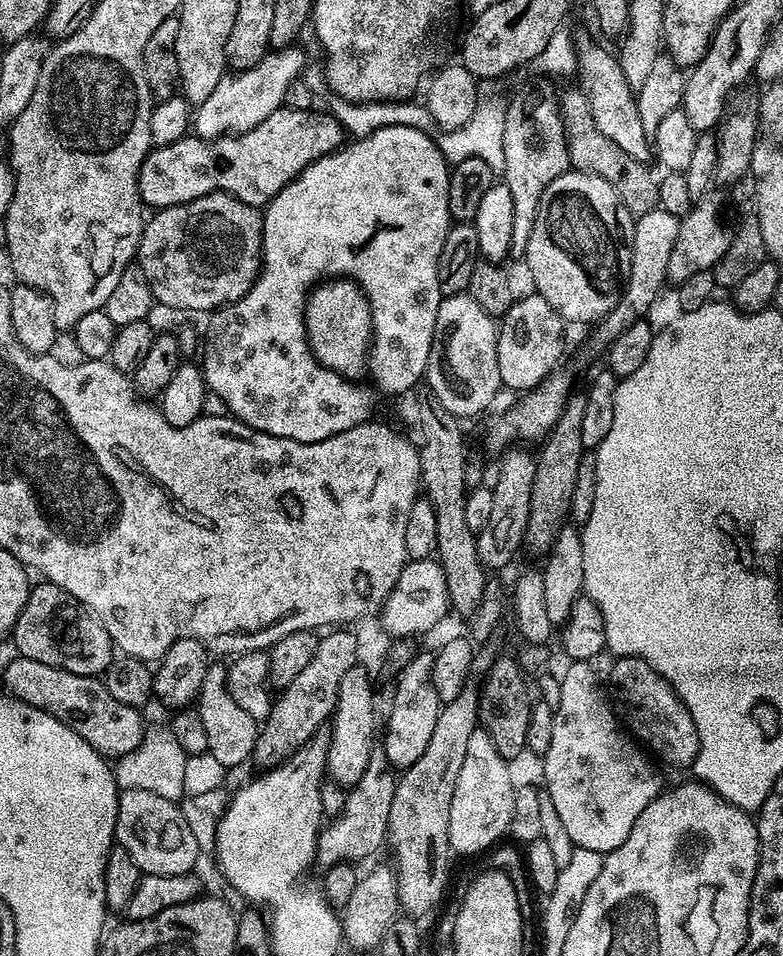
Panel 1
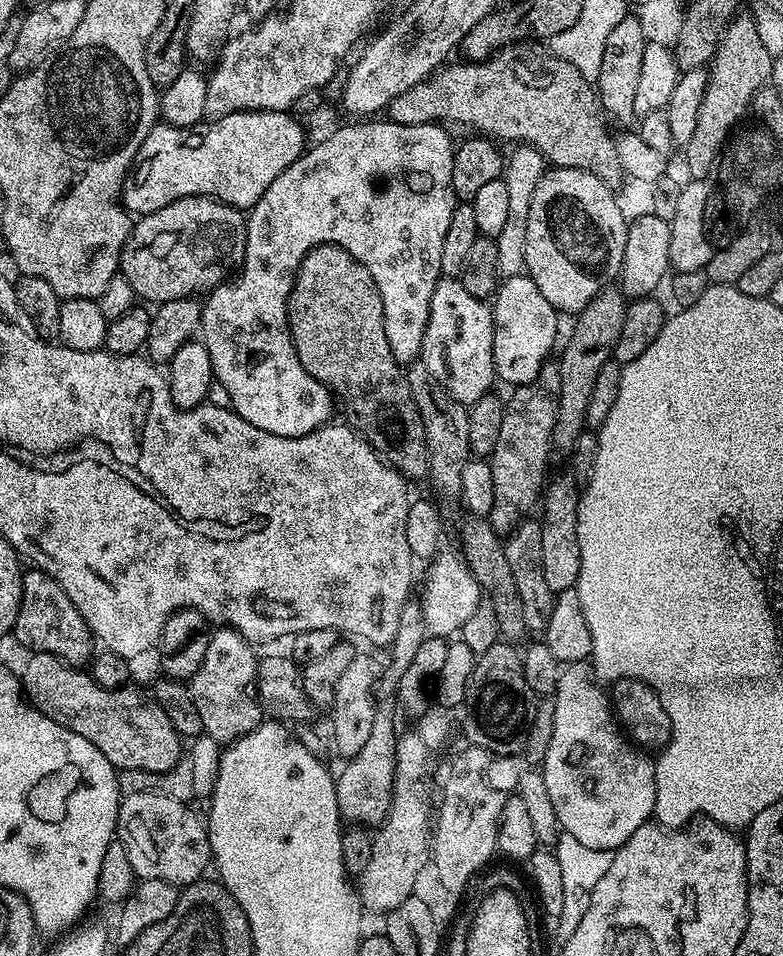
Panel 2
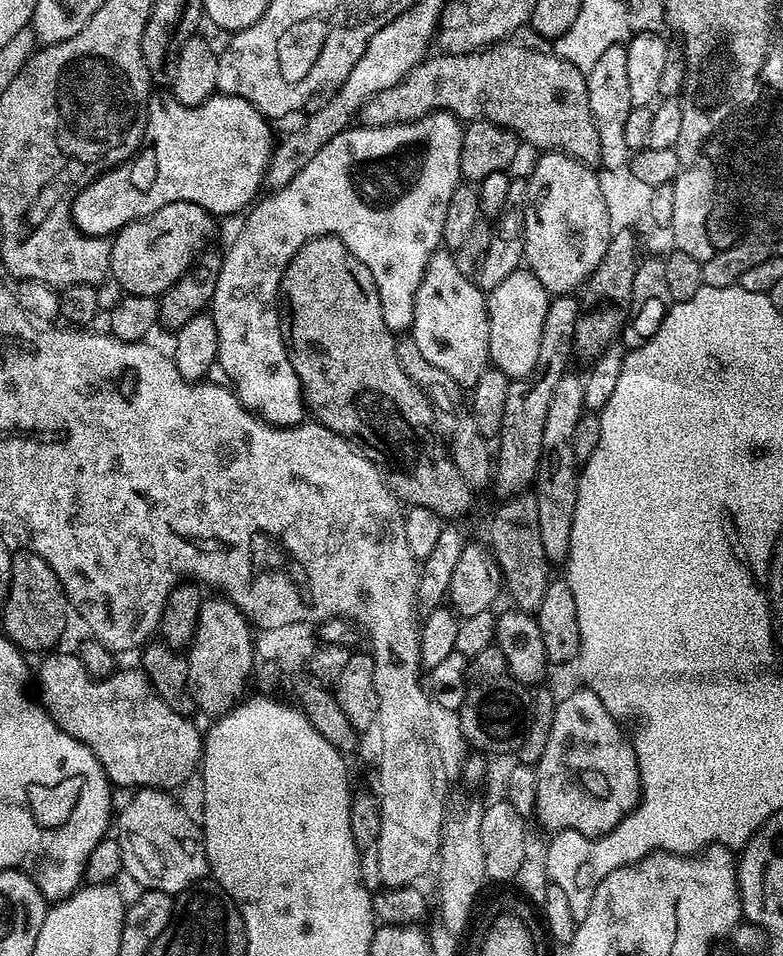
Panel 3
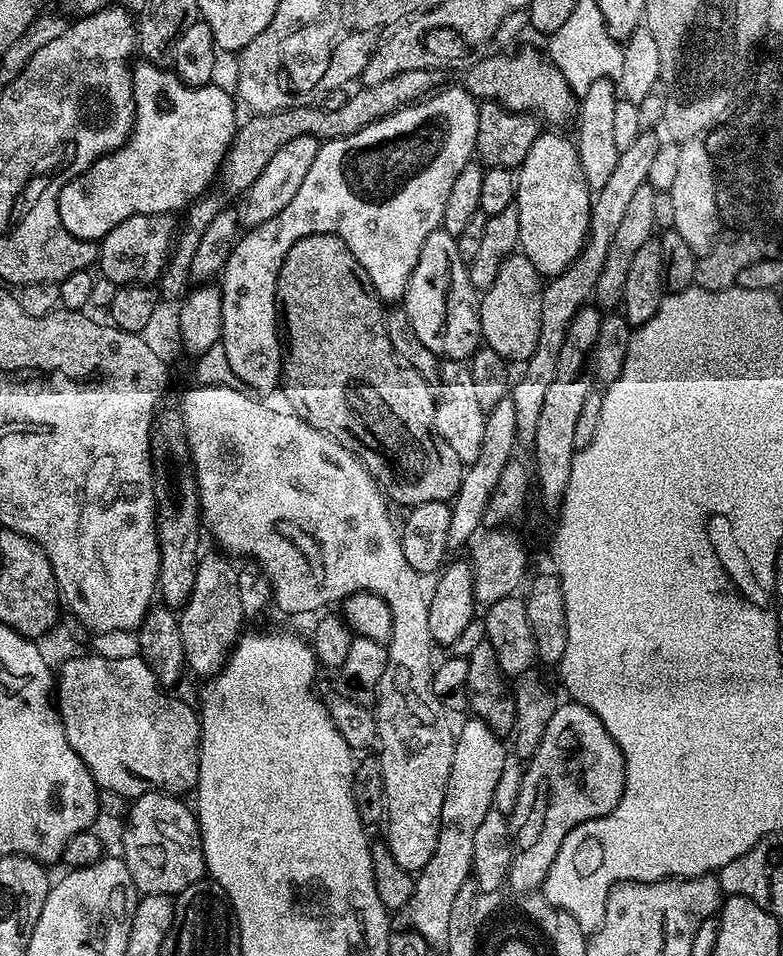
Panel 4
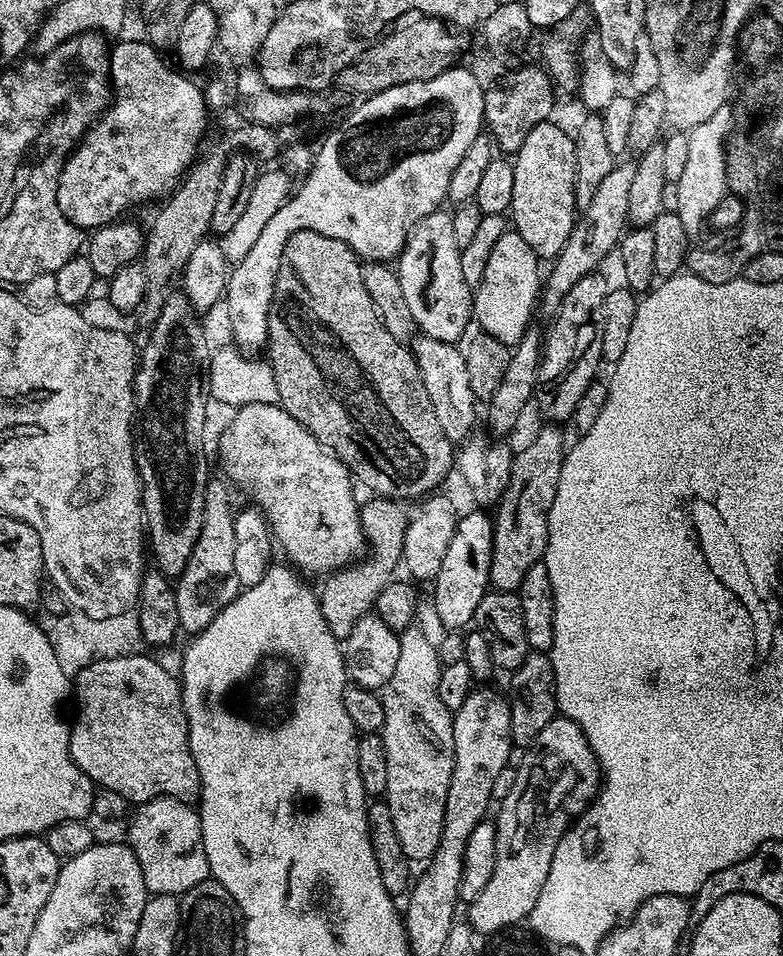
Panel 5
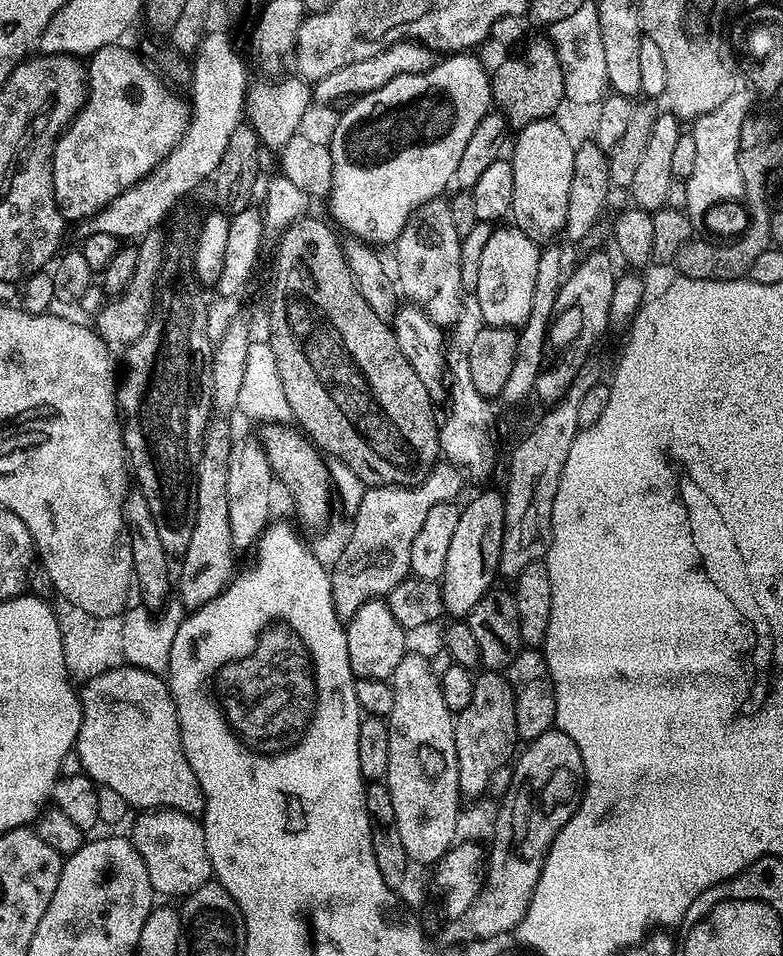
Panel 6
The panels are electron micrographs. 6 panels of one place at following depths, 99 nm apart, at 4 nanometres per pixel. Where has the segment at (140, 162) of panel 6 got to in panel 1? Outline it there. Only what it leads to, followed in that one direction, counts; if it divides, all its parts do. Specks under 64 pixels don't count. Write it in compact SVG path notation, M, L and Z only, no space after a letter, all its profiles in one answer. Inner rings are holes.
M281 106L274 110L274 114L270 114L270 118L266 118L266 122L258 122L258 126L249 132L222 136L211 142L189 134L170 146L153 147L140 167L140 198L149 209L159 210L175 204L185 204L211 192L229 192L247 204L266 206L315 160L329 156L345 143L346 132L335 116L319 116L318 113L316 110L307 112Z

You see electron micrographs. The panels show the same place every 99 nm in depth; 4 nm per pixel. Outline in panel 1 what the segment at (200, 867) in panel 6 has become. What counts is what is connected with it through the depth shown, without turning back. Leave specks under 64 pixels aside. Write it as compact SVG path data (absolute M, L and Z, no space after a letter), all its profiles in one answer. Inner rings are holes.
M126 789L119 793L120 801L116 811L116 840L119 847L126 849L130 858L144 874L159 876L186 876L193 871L196 859L201 859L202 853L198 848L194 835L191 833L183 817L180 804L151 793L150 790Z

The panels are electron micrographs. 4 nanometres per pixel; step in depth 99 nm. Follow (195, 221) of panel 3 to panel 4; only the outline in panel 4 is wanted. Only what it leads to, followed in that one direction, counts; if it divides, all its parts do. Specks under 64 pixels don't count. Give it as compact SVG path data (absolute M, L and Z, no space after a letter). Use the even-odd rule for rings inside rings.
M138 214L134 218L126 218L126 222L118 222L110 234L106 234L98 244L99 275L117 286L129 284L151 285L159 281L160 275L168 264L168 257L172 254L174 237L178 232L171 215L147 216Z

